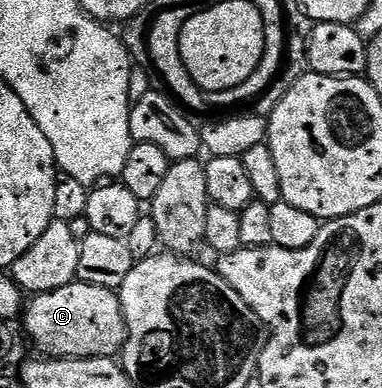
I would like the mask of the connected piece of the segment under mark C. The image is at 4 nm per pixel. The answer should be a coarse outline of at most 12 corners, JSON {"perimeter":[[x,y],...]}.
{"perimeter":[[75,282],[37,293],[26,332],[47,357],[117,357],[115,289]]}

